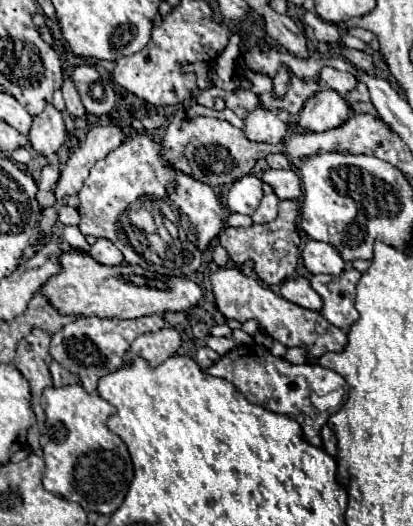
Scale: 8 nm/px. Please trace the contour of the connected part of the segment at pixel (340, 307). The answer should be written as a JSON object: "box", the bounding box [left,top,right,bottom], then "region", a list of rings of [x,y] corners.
{"box":[310,269,360,331],"region":[[[344,269],[340,275],[314,275],[310,279],[312,289],[322,297],[322,315],[334,327],[348,331],[352,323],[358,321],[358,311],[354,307],[356,285],[360,281],[356,269]]]}

